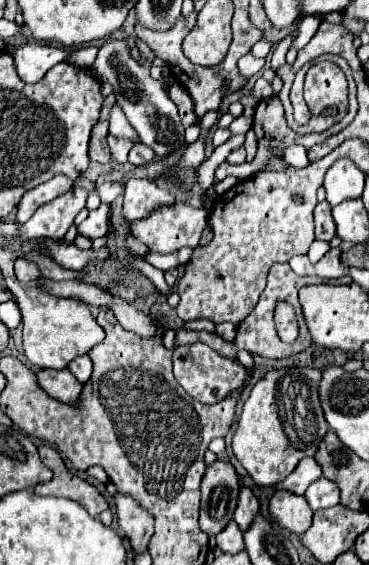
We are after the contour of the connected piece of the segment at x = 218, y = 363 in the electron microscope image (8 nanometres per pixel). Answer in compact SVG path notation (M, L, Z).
M187 344L187 346L175 346L173 350L173 374L181 388L201 404L217 404L225 400L231 392L245 386L245 380L251 376L251 368L243 366L239 360L231 360L225 356L219 356L215 350L211 350L207 344Z

